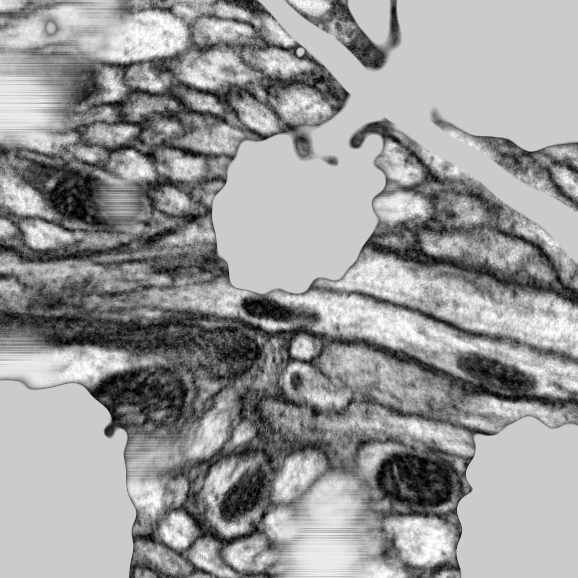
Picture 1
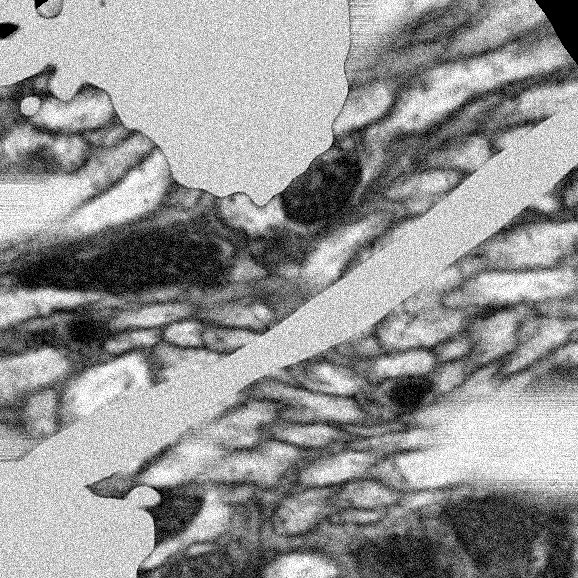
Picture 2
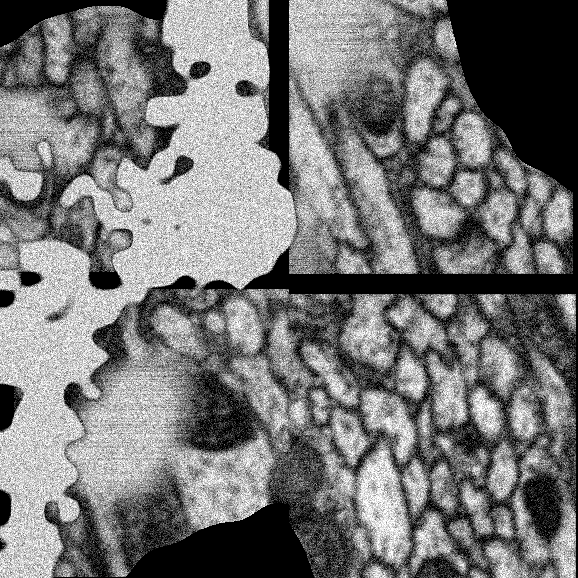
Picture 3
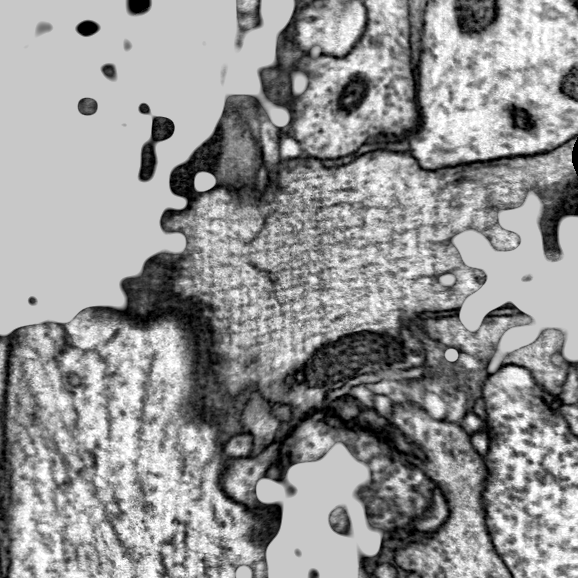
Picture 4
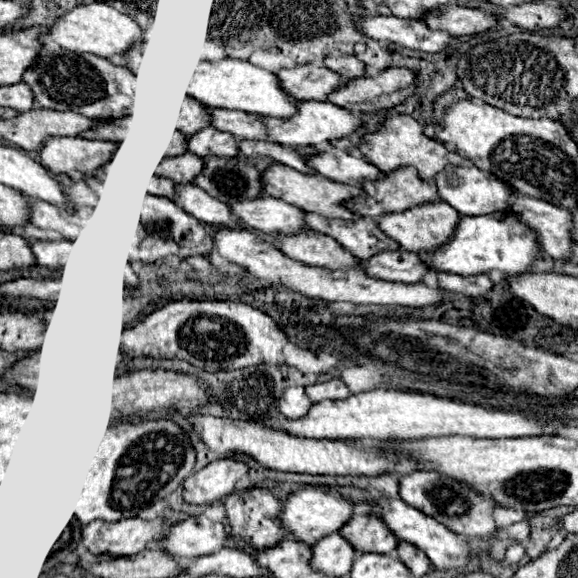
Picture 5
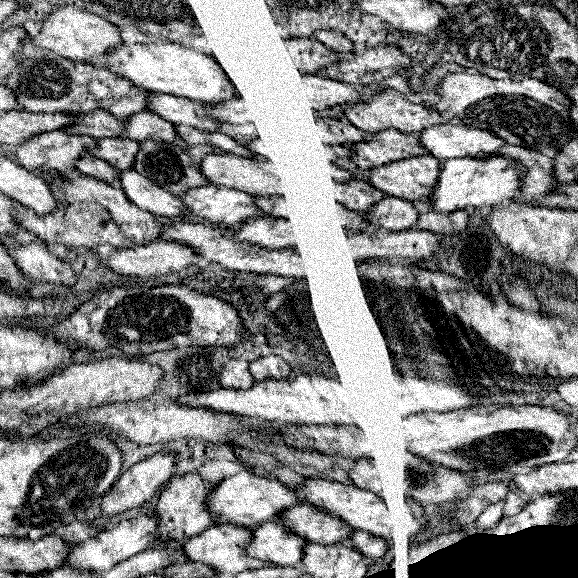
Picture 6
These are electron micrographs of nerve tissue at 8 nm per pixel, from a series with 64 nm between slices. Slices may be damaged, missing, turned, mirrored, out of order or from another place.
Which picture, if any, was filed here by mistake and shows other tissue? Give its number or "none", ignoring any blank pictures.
4

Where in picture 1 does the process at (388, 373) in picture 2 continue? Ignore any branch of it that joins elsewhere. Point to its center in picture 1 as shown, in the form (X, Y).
(125, 163)

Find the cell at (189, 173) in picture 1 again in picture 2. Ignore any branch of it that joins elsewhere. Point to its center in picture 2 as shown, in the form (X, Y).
(327, 377)

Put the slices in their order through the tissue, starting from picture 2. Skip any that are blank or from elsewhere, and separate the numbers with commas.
2, 6, 5, 3, 1

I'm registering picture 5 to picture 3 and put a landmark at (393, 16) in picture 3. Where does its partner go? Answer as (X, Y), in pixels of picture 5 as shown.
(529, 550)

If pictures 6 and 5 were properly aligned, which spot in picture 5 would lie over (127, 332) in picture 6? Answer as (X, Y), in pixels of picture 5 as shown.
(195, 346)

